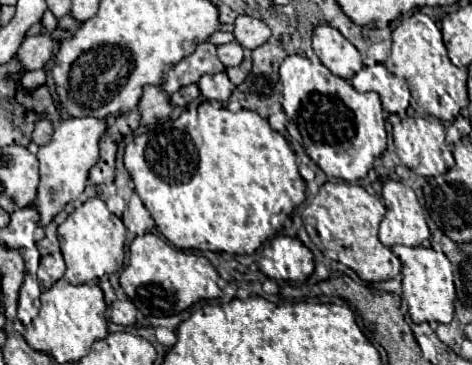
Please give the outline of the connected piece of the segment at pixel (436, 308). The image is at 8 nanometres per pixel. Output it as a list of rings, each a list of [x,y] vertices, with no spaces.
[[[393,246],[393,254],[403,264],[403,298],[409,304],[409,316],[415,324],[423,322],[449,322],[453,318],[453,302],[455,302],[454,274],[451,262],[443,252],[435,252],[433,248],[407,248]]]

